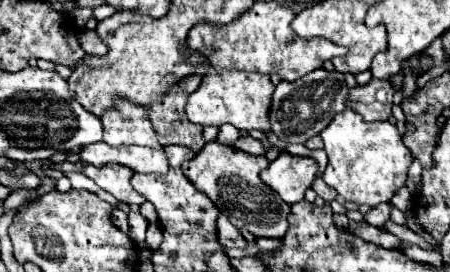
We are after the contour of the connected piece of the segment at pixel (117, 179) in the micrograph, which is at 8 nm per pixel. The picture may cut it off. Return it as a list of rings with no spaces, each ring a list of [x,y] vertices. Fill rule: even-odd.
[[[83,164],[81,172],[89,178],[93,178],[99,188],[113,194],[117,200],[121,200],[125,204],[143,204],[145,202],[145,198],[139,196],[139,192],[135,192],[131,188],[133,170],[127,166],[105,164],[103,168],[95,168],[91,164]]]

